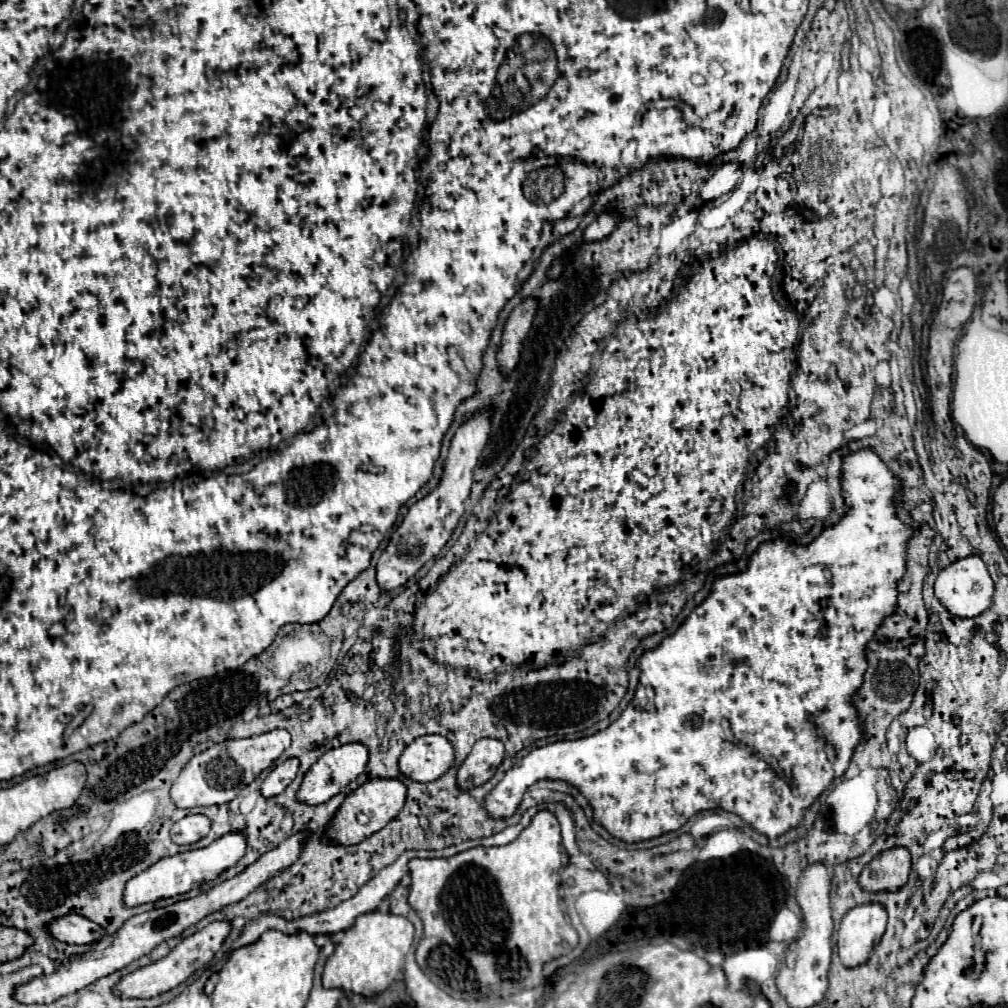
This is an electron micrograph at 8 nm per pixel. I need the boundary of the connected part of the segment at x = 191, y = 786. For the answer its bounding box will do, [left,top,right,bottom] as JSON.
[172,730,290,808]

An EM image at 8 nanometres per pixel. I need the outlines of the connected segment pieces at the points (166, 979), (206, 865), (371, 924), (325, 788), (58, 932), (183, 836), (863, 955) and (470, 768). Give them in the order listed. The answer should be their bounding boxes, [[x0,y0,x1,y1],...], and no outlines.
[[114,922,230,998],[122,834,246,908],[322,911,414,996],[296,742,368,806],[50,914,106,944],[172,814,210,844],[838,902,886,966],[458,738,504,792]]

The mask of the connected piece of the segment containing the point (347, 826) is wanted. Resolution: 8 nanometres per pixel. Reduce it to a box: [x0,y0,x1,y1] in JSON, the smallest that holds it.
[326,778,406,844]

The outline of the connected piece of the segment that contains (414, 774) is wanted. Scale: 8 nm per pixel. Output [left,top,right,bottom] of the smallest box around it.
[400,736,454,782]

